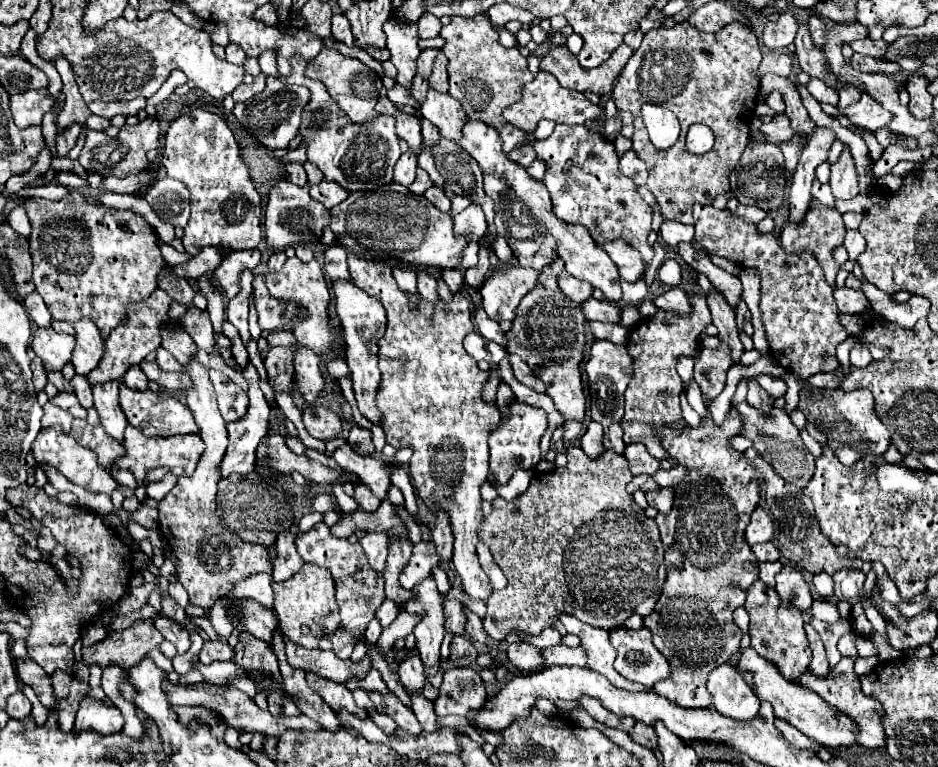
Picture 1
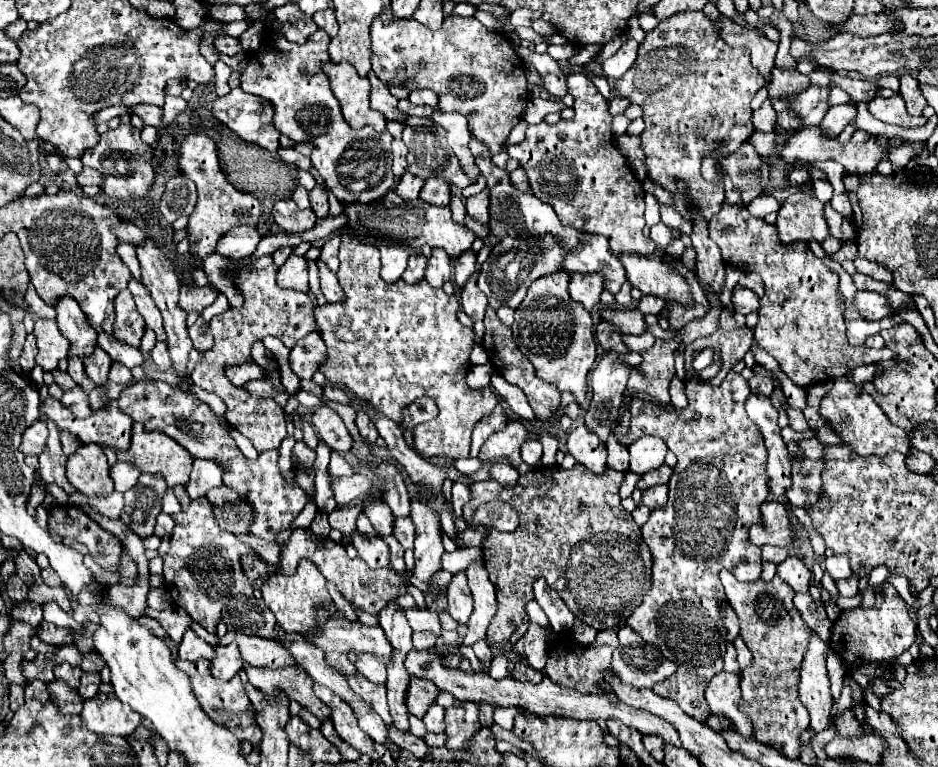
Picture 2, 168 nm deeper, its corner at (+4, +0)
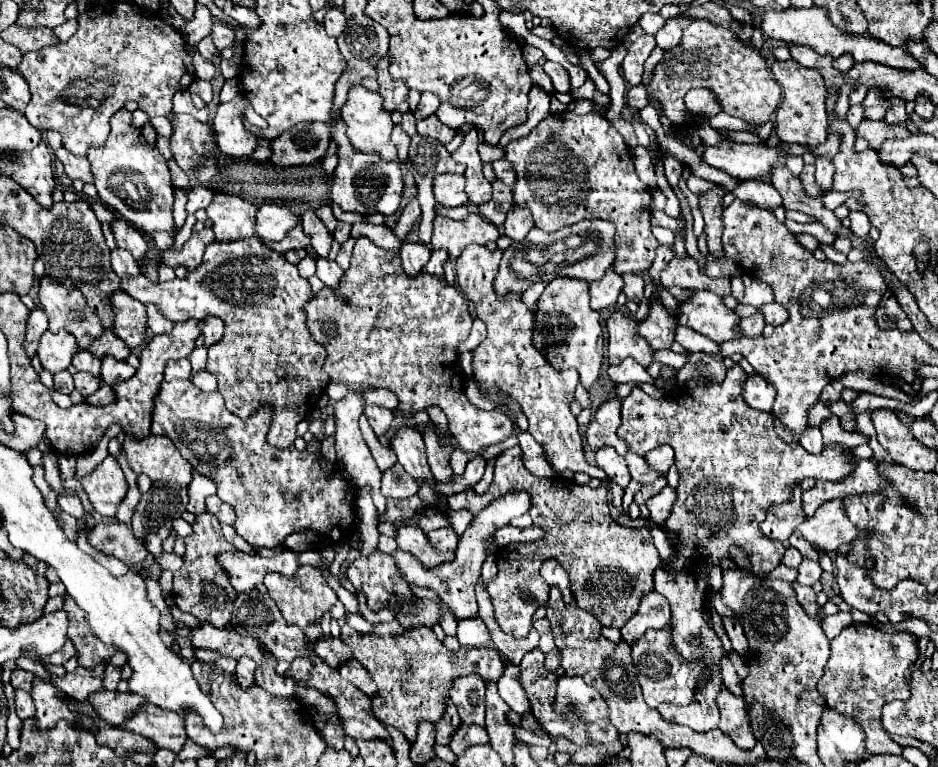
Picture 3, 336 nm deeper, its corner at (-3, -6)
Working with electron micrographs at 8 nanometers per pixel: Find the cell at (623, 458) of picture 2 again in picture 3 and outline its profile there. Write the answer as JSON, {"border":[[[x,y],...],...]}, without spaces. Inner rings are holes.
{"border":[[[629,451],[629,453],[625,455],[625,461],[627,461],[627,467],[629,467],[631,479],[637,481],[637,483],[641,483],[641,485],[653,483],[653,481],[659,477],[659,473],[647,469],[647,463],[645,463],[645,459],[643,459],[641,455],[635,455],[635,453]]]}

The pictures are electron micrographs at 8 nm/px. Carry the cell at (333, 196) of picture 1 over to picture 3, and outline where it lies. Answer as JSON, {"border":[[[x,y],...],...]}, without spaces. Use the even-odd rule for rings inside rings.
{"border":[[[325,203],[325,205],[317,207],[317,209],[315,209],[315,213],[317,213],[317,217],[327,225],[327,229],[333,233],[333,231],[335,231],[335,225],[337,225],[337,219],[335,219],[335,215],[333,215],[331,207]]]}

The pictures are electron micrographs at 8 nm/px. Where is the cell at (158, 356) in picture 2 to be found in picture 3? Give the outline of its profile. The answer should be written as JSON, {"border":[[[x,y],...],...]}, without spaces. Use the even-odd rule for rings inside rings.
{"border":[[[171,359],[165,365],[165,381],[173,379],[189,379],[191,373],[191,363],[189,359]]]}

